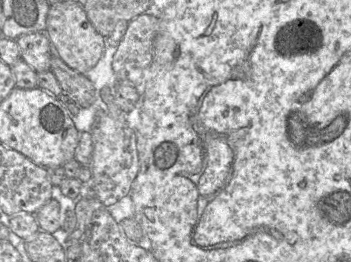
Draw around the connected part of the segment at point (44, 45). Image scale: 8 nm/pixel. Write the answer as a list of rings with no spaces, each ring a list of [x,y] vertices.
[[[28,32],[16,41],[21,59],[37,73],[51,70],[53,48],[45,32]]]

